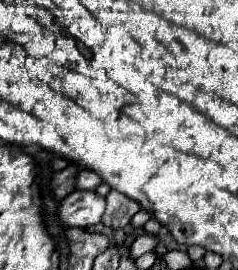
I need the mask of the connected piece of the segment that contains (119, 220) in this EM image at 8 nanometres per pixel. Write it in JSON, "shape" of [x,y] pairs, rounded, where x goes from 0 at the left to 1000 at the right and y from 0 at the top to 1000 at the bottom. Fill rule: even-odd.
{"shape":[[[462,707],[445,722],[445,781],[429,804],[429,833],[471,841],[471,848],[504,848],[529,841],[555,811],[563,789],[588,781],[588,759],[555,737],[538,737],[529,722],[496,715],[496,707]]]}

